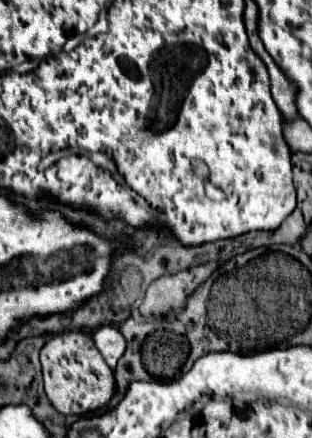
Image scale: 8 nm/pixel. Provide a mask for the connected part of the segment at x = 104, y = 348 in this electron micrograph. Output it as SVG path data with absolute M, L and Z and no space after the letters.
M102 326L94 334L94 342L96 348L102 352L102 356L106 358L108 366L116 368L118 360L126 352L126 338L122 336L122 332L118 332L116 326Z

